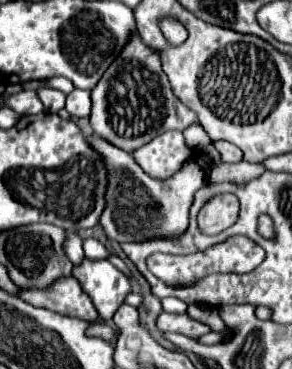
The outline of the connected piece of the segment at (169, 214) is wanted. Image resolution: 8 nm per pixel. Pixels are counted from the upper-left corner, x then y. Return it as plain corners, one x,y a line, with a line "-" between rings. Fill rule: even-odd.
89,138
89,144
103,156
109,170
107,206
101,216
101,226
109,240
115,242
139,242
151,240
153,236
163,236
177,240
189,226
189,208
193,204
195,192
207,184
211,166
203,162
201,156
193,156
167,180
157,180
145,174
129,152
119,150
101,138

